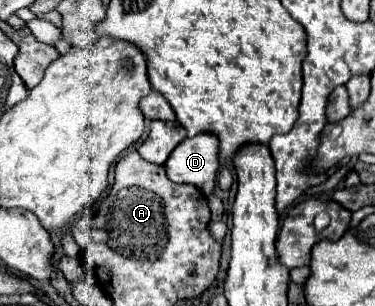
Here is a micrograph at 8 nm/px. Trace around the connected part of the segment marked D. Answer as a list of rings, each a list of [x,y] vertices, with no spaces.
[[[206,132],[196,134],[194,138],[184,138],[182,146],[170,154],[164,166],[172,182],[194,184],[210,196],[216,188],[216,176],[220,172],[218,138]]]

